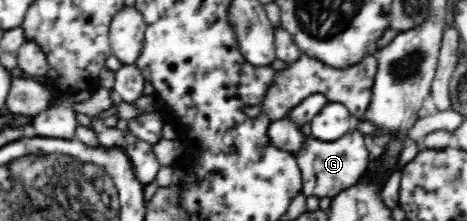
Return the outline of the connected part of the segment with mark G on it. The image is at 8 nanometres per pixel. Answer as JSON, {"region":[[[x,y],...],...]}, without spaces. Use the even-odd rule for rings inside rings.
{"region":[[[356,128],[334,142],[324,142],[312,136],[304,140],[300,150],[294,153],[303,179],[303,193],[306,197],[334,199],[340,192],[354,188],[370,170],[370,152],[362,133]]]}

